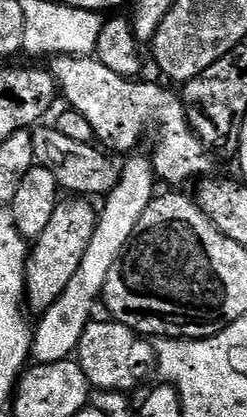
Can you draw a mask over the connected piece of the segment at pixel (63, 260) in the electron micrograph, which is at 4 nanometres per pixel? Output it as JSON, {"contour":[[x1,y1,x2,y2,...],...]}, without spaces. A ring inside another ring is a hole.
{"contour":[[75,200,79,202,60,201,53,212,52,222,45,232,33,242,27,255,27,285,25,287,25,302,28,307,32,306,36,312,48,310,56,300,61,296,61,292,65,292,65,288,69,284,69,280,73,280,73,276,77,272,77,268,81,264,81,260,87,251,89,240,95,231,95,220,97,217,96,207,91,207,87,200]]}

